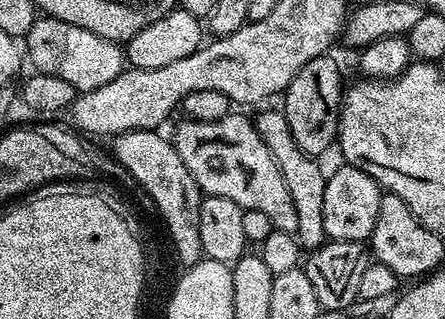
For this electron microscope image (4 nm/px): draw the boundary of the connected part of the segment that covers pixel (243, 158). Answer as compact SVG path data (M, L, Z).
M230 112L219 120L181 120L177 126L177 135L171 141L176 146L183 164L187 164L187 172L195 180L195 184L205 196L227 196L235 200L242 210L263 212L267 220L271 220L273 229L296 235L299 228L299 215L295 213L295 204L291 204L291 192L287 192L287 184L283 180L283 172L279 172L279 164L275 164L275 156L267 152L267 144L259 140L259 132L252 121L249 122L241 114Z

